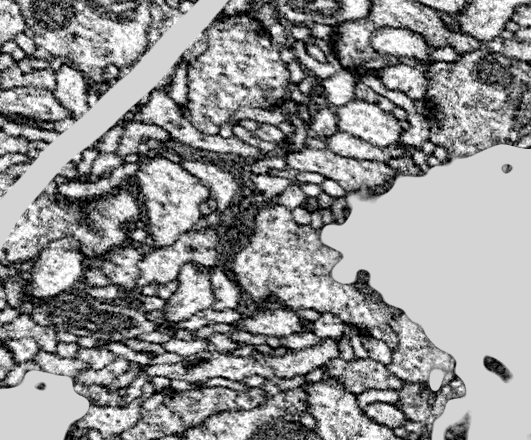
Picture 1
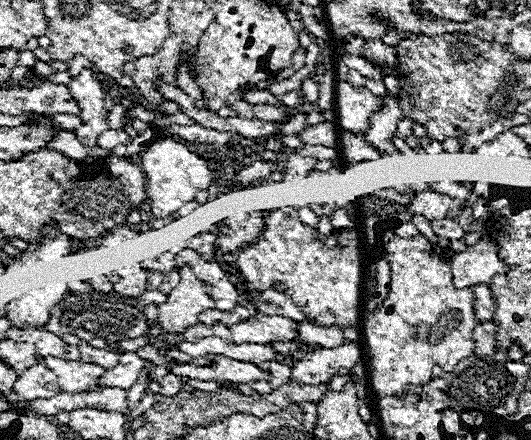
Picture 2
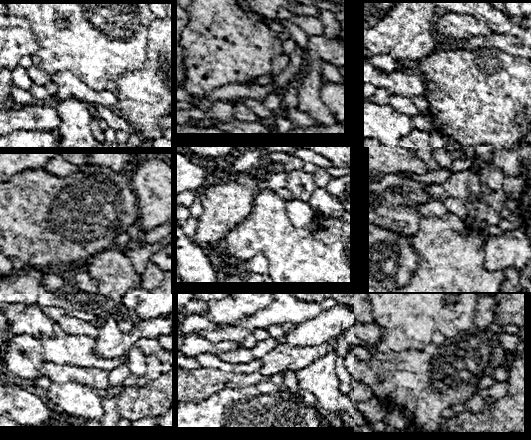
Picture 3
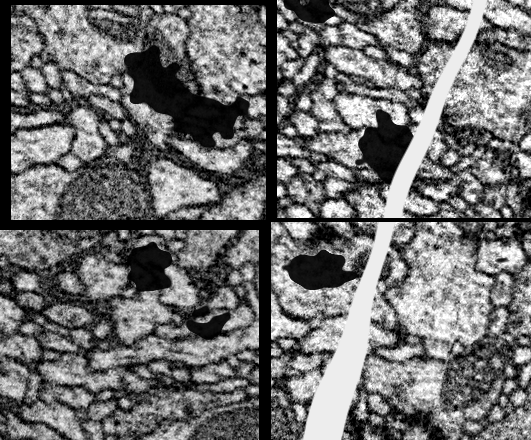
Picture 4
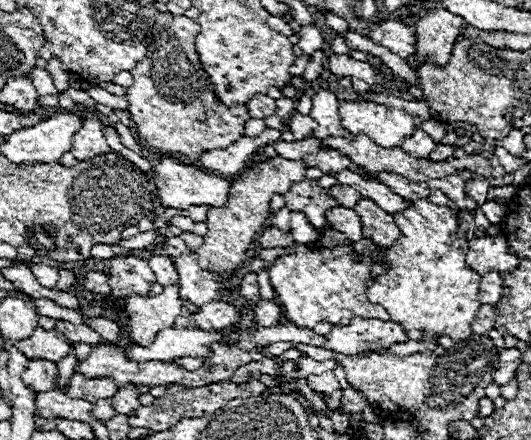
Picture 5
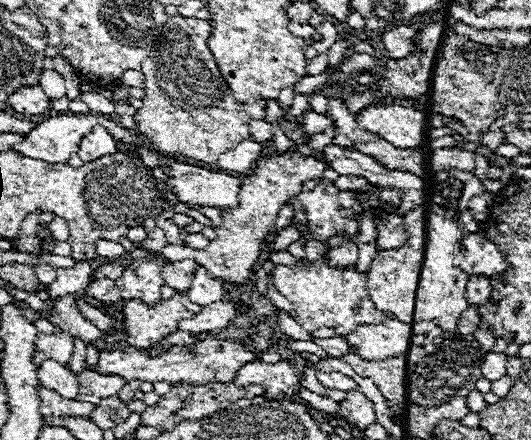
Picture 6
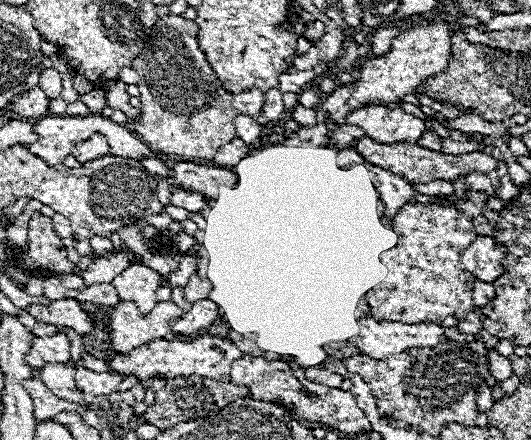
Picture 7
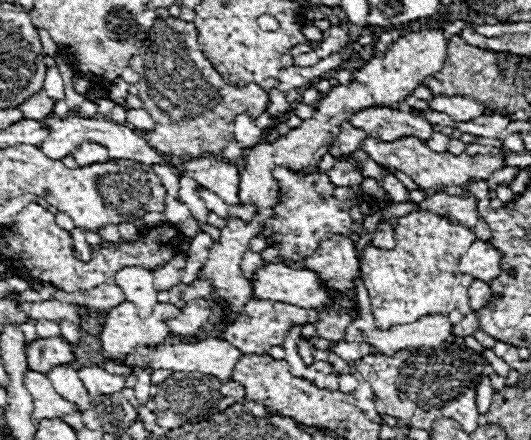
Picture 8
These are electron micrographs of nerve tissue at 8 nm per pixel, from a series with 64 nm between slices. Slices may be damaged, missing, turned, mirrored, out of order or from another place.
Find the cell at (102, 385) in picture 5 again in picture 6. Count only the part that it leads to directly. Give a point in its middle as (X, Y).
(93, 387)

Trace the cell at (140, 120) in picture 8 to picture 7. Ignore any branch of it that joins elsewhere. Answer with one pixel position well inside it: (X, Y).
(118, 99)

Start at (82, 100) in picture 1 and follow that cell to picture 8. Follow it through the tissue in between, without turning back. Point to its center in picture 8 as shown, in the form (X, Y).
(86, 154)

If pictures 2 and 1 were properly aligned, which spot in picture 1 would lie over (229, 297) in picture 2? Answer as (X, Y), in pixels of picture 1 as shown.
(227, 299)

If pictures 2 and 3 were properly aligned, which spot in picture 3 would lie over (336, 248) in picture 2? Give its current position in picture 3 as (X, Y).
(313, 227)

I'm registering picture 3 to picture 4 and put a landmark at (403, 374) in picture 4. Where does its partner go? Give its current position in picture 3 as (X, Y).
(379, 362)

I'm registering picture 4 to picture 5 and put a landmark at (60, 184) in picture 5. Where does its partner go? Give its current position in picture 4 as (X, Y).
(61, 186)

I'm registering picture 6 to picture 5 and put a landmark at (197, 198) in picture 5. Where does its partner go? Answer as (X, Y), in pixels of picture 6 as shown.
(204, 199)

